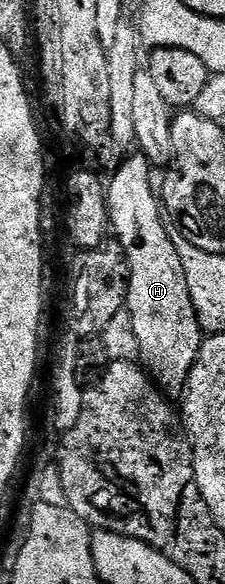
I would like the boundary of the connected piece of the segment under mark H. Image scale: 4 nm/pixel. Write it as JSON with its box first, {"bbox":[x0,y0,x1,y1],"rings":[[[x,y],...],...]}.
{"bbox":[108,153,203,392],"rings":[[[135,153],[114,173],[113,180],[108,180],[109,225],[129,262],[127,309],[139,341],[140,362],[162,392],[180,392],[197,360],[203,332],[191,305],[187,277],[183,277],[183,261],[179,261],[179,253],[175,253],[149,171],[149,160]]]}

